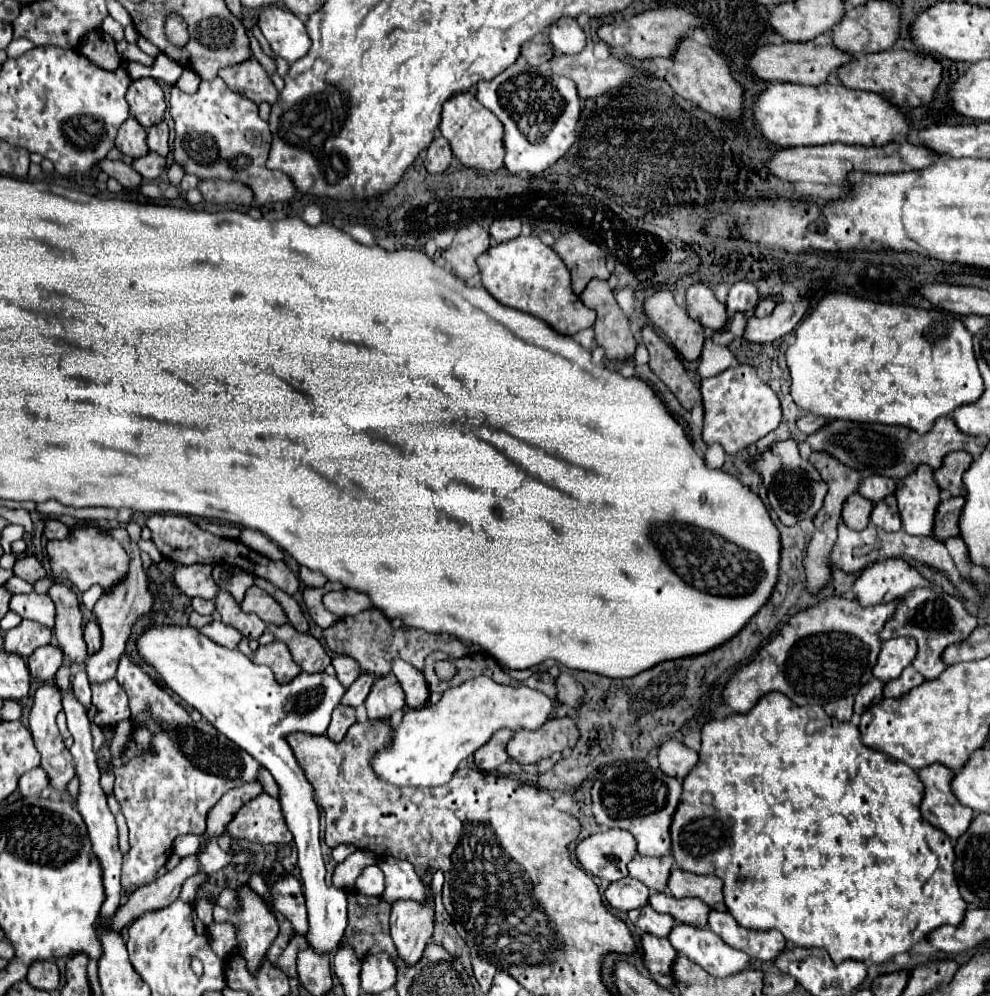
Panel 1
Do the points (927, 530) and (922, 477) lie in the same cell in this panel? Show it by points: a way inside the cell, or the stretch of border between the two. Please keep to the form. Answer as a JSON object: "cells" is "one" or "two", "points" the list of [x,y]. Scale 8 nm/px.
{"cells":"one","points":[[932,495],[920,485]]}

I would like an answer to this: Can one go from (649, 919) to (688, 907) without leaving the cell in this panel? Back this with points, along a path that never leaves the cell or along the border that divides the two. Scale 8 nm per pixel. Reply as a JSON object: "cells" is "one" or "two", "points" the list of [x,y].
{"cells":"two","points":[[648,903],[657,912],[669,914],[669,916],[672,916],[675,919],[676,923]]}

